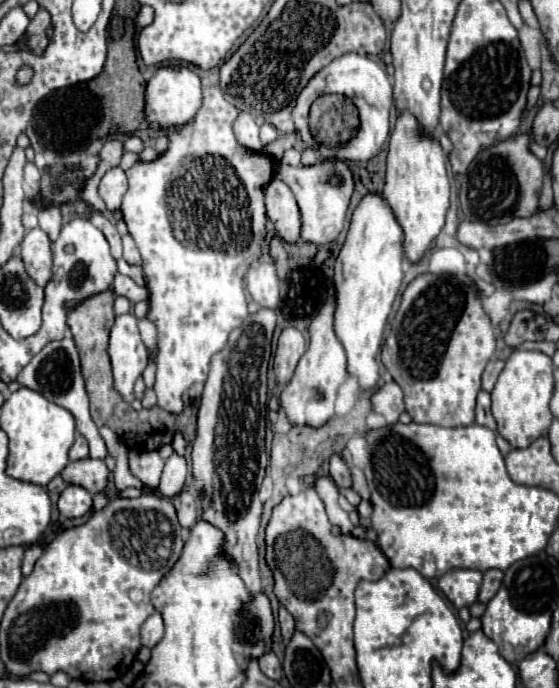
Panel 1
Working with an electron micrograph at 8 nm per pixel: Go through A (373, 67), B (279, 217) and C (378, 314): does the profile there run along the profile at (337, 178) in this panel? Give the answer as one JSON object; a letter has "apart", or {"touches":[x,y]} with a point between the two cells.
{"A":{"touches":[339,159]},"B":{"touches":[296,203]},"C":{"touches":[347,218]}}

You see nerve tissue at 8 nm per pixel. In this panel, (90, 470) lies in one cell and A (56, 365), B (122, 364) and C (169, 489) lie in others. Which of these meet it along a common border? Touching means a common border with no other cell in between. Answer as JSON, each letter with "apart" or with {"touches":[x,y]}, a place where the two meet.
{"A":{"touches":[95,458]},"B":"apart","C":"apart"}

